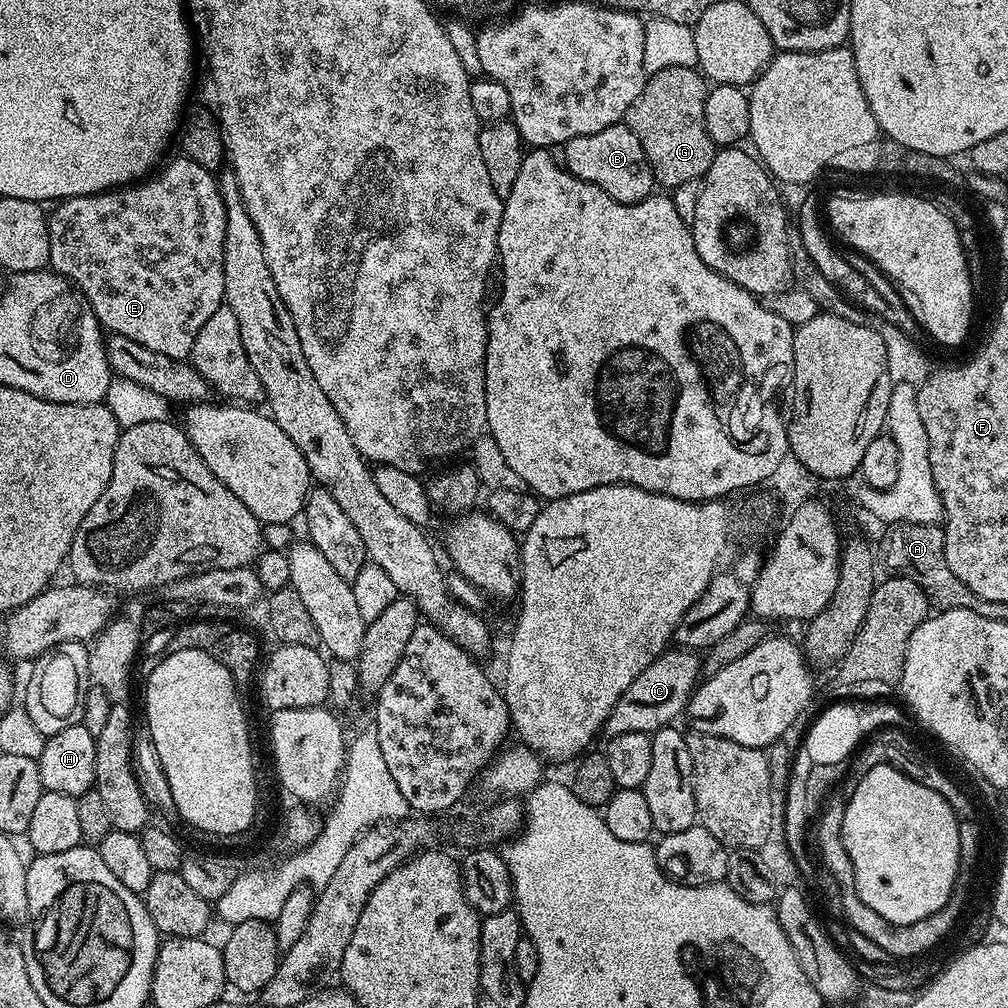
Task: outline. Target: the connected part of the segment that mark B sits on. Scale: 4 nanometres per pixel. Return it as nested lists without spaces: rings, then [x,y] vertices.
[[[623,122],[606,126],[606,130],[598,130],[598,134],[582,134],[578,138],[570,138],[570,142],[562,146],[562,152],[562,164],[567,172],[574,174],[574,178],[582,178],[582,182],[598,186],[598,190],[606,190],[606,194],[618,202],[637,204],[653,195],[652,171],[650,162],[646,162],[642,142],[634,138],[634,134]]]

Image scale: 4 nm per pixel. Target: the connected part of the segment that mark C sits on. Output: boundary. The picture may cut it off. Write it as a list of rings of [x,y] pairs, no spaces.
[[[679,646],[665,650],[657,660],[650,662],[650,666],[646,666],[646,670],[642,670],[642,674],[638,674],[638,678],[634,678],[634,682],[630,682],[630,686],[626,686],[626,694],[618,698],[614,710],[610,710],[606,718],[603,735],[611,738],[635,732],[651,734],[660,728],[669,727],[675,721],[672,719],[687,709],[688,701],[691,700],[701,676],[702,660],[695,651]]]

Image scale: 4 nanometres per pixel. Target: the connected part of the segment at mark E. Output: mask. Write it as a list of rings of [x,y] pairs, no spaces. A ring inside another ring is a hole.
[[[176,154],[169,162],[168,168],[161,167],[155,174],[129,184],[123,188],[113,188],[110,192],[99,192],[89,196],[79,196],[59,201],[56,209],[51,209],[48,218],[50,230],[50,268],[66,279],[81,292],[90,302],[94,314],[100,320],[100,327],[109,333],[125,336],[150,350],[158,350],[158,354],[166,354],[166,358],[188,360],[192,355],[194,338],[198,338],[198,330],[206,326],[210,314],[225,303],[224,299],[224,243],[226,242],[226,206],[222,202],[220,185],[217,177],[208,172],[189,156]]]

